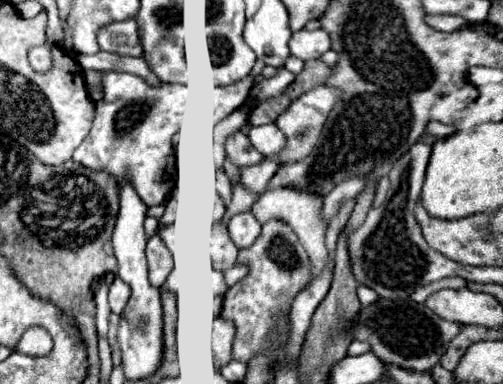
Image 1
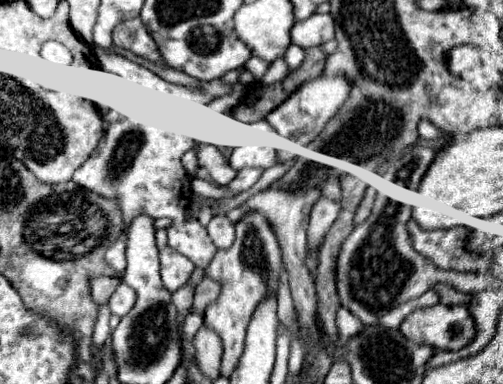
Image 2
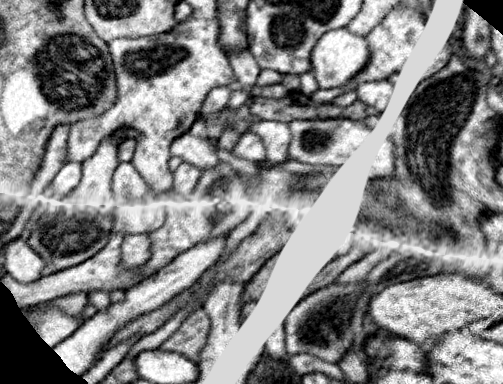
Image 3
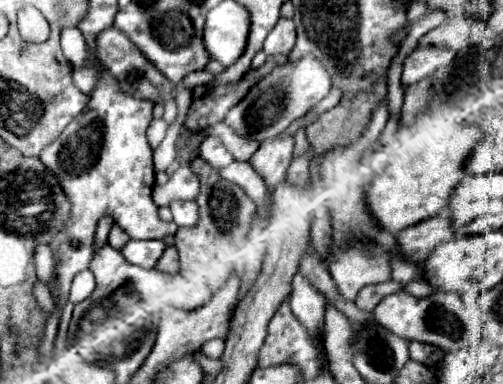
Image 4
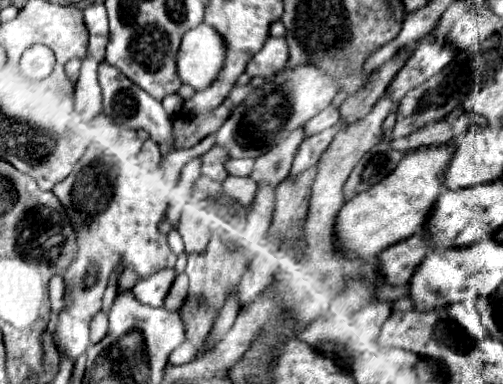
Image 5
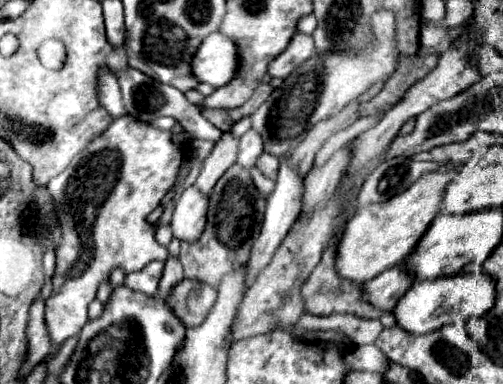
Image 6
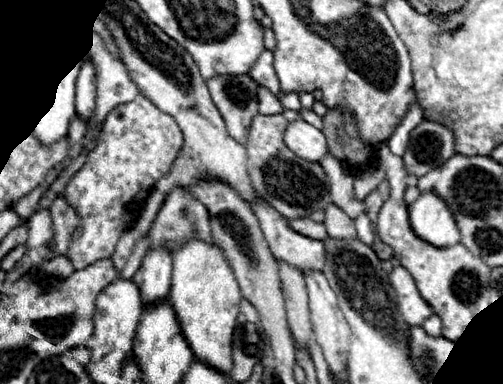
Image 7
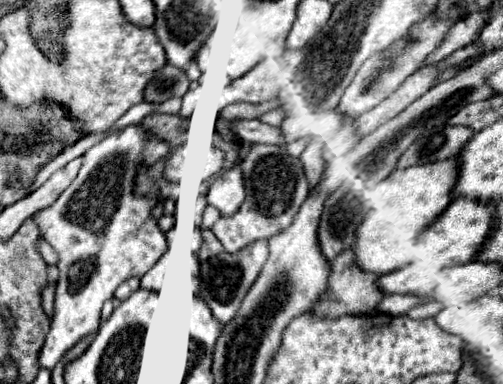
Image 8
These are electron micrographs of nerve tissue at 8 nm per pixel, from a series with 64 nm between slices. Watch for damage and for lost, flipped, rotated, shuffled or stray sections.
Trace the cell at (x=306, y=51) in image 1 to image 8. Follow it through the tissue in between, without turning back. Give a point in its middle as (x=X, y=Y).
(x=313, y=13)

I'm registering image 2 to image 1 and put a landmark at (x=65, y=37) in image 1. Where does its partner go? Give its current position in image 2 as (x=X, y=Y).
(x=78, y=33)

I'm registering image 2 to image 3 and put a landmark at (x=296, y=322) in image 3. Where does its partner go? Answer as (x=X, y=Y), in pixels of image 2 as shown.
(x=358, y=296)

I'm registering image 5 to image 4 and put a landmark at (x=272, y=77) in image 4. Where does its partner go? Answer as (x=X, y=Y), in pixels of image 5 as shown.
(x=262, y=99)

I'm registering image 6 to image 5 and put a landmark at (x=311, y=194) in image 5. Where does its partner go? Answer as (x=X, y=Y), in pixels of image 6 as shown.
(x=327, y=206)

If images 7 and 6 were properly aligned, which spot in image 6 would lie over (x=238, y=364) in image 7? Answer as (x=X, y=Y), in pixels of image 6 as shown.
(x=423, y=176)

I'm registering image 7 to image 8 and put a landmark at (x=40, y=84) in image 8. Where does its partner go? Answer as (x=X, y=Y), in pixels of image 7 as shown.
(x=491, y=44)

